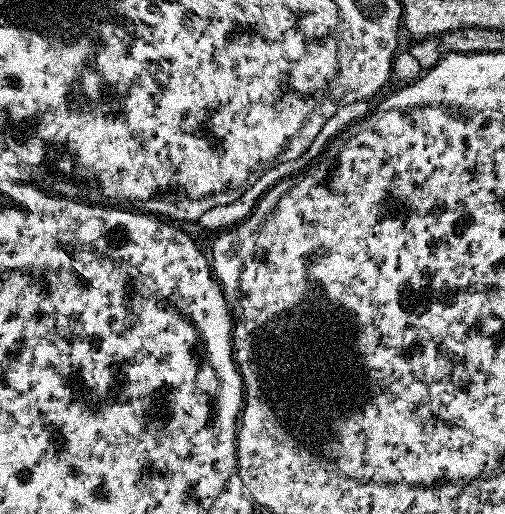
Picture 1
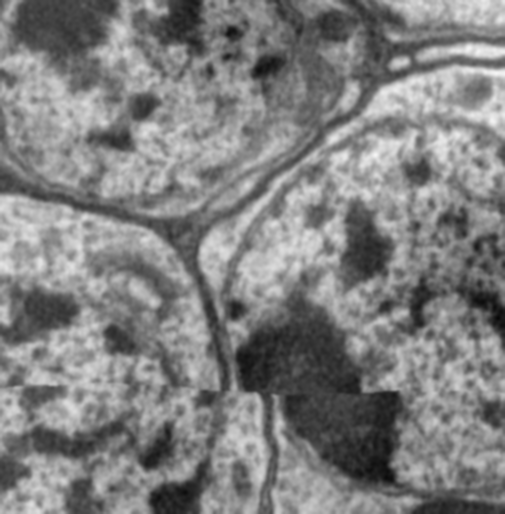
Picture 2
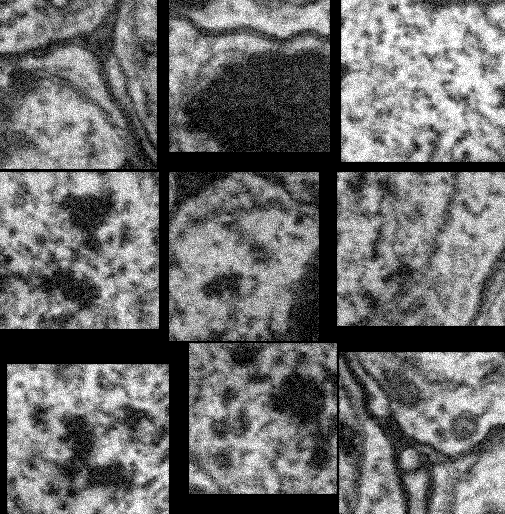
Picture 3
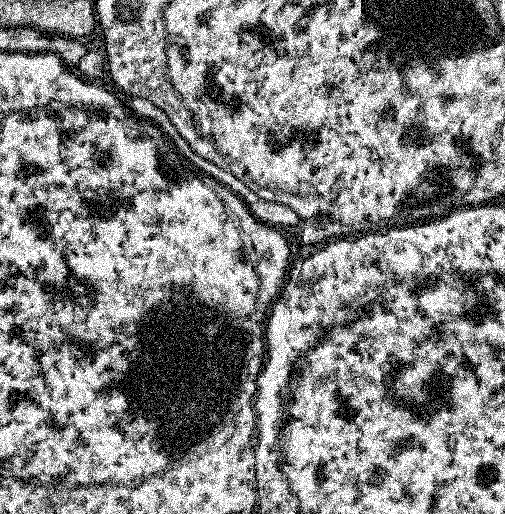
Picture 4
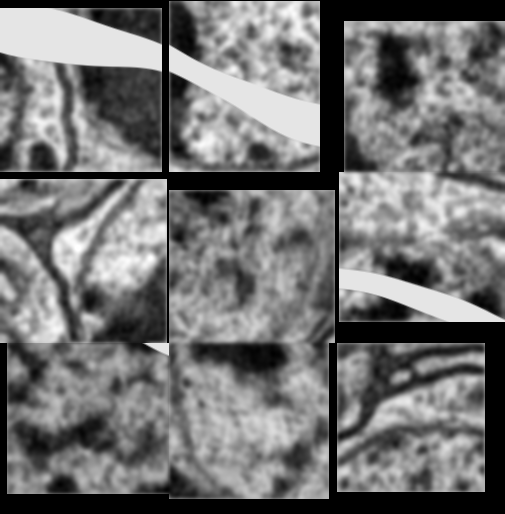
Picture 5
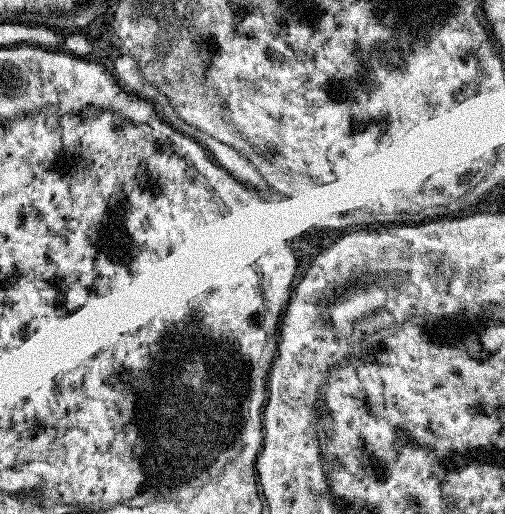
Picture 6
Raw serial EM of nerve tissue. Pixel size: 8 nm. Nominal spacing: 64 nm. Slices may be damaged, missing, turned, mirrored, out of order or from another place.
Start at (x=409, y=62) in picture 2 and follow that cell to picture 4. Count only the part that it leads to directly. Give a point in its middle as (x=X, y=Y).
(x=90, y=64)

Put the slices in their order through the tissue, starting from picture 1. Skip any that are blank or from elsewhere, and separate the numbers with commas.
1, 4, 3, 5, 2, 6

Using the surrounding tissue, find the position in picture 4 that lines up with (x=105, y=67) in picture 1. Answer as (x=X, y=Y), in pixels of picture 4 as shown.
(x=388, y=93)

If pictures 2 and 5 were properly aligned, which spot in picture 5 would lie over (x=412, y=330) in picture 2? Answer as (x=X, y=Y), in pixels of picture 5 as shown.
(x=443, y=165)

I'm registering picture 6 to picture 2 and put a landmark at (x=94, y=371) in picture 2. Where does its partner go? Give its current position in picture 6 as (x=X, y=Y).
(x=399, y=387)

